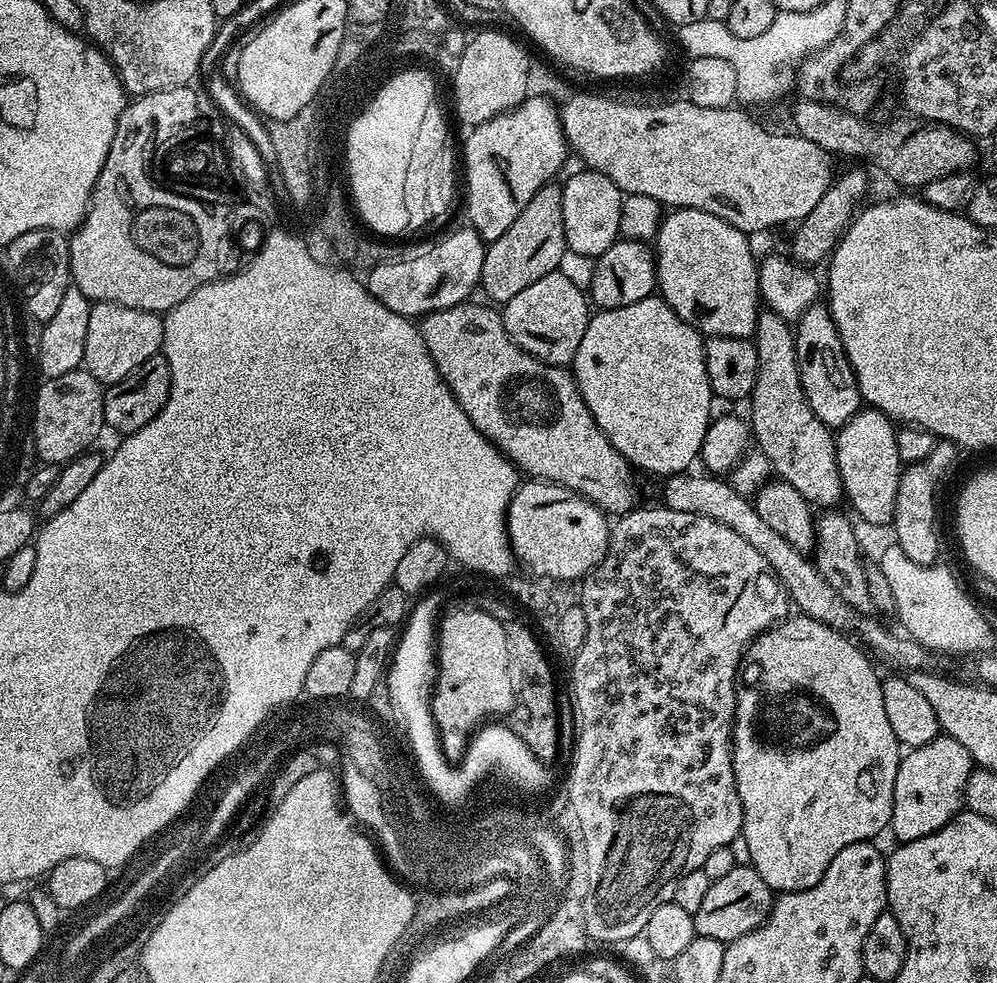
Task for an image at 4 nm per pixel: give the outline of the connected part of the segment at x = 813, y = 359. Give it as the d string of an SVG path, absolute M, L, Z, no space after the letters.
M817 302L810 305L799 317L794 331L802 390L806 394L806 402L810 402L810 410L818 414L818 418L826 427L839 430L850 418L854 418L856 412L860 411L862 401L856 375L852 373L838 326L827 307Z

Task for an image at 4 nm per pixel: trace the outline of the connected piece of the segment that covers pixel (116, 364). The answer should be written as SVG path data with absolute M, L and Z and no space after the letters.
M96 302L86 326L86 350L83 367L101 384L117 384L130 370L138 370L146 358L157 355L164 347L164 316L125 304Z

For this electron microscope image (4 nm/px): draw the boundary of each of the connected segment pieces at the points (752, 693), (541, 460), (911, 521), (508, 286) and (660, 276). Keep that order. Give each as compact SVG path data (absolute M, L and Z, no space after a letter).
M803 614L789 615L787 620L780 621L775 628L770 628L757 636L752 642L750 659L742 668L742 683L736 693L736 723L732 726L732 765L734 778L738 786L738 796L742 798L744 811L743 834L750 846L751 867L763 878L775 893L801 892L813 888L826 874L828 864L834 862L838 850L850 846L859 840L875 841L880 831L892 823L892 777L898 774L902 759L902 748L897 743L890 722L884 720L882 690L878 686L878 676L868 672L872 664L866 657L860 656L843 631L834 630L822 622Z
M472 303L431 312L418 324L426 350L430 350L430 358L435 362L440 377L448 384L448 389L459 400L466 418L470 418L477 430L491 440L517 469L522 470L525 477L553 480L594 501L612 516L632 511L638 504L633 469L624 455L608 441L594 414L590 414L575 376L567 367L543 364L539 358L519 348L506 330L503 315L495 307L487 303Z
M940 440L922 458L922 462L907 465L900 473L898 482L898 498L892 522L891 531L896 531L895 547L900 549L902 554L912 562L919 564L936 564L940 556L940 524L936 521L936 491L944 480L944 475L952 468L956 460L957 445L949 440Z
M559 183L542 186L542 190L538 190L530 202L526 202L522 214L510 222L510 230L485 247L479 287L482 292L484 288L489 301L497 300L492 302L503 306L510 298L514 298L514 294L538 282L538 278L546 278L546 274L557 271L563 252L568 250L562 222L563 194L563 187Z
M677 208L669 211L660 222L660 232L654 241L656 257L656 282L659 295L690 327L705 337L742 336L751 337L756 331L756 320L762 311L759 290L758 256L748 245L749 237L742 230L730 226L706 210Z

